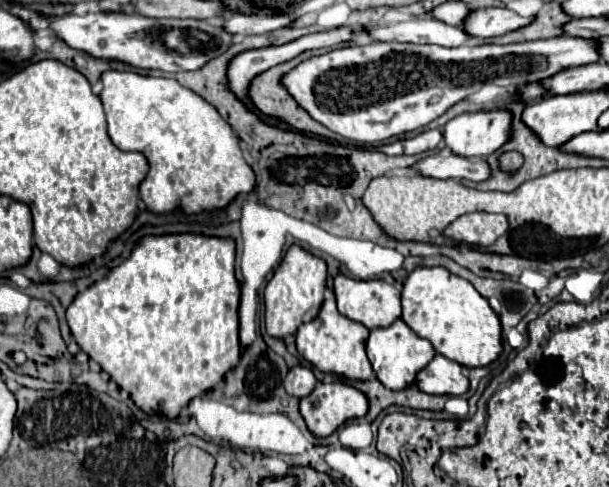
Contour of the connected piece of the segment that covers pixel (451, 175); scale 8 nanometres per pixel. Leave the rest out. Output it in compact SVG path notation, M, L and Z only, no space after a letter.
M454 153L430 155L416 163L416 169L434 179L468 179L468 181L486 181L492 177L490 165L486 159L470 159Z

